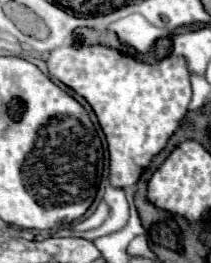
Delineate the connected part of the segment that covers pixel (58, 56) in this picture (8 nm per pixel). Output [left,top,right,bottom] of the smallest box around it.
[47,46,191,188]

